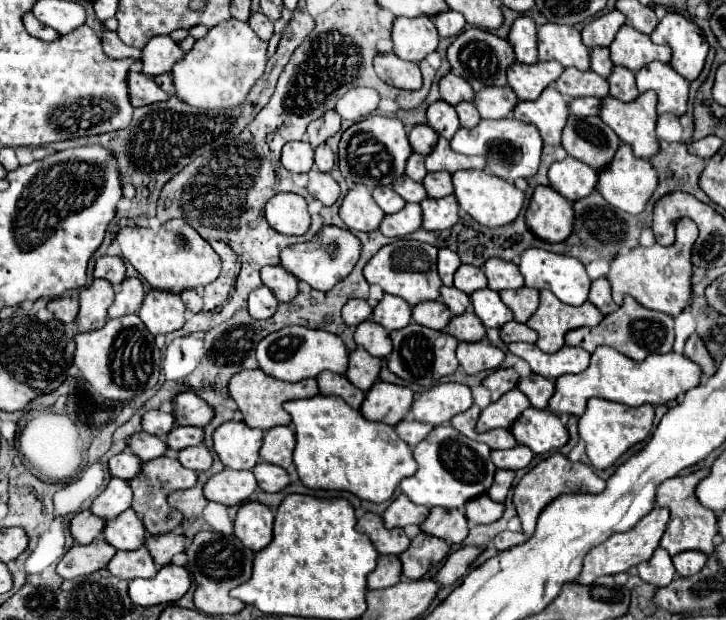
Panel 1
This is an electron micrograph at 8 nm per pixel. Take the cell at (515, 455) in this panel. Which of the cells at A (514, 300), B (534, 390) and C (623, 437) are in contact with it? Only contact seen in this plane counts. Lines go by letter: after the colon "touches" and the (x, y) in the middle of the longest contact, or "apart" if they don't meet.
A: apart
B: apart
C: apart

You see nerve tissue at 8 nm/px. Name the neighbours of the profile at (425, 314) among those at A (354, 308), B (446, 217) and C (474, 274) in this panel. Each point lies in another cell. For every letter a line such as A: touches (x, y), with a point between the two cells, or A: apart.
A: apart
B: apart
C: apart

